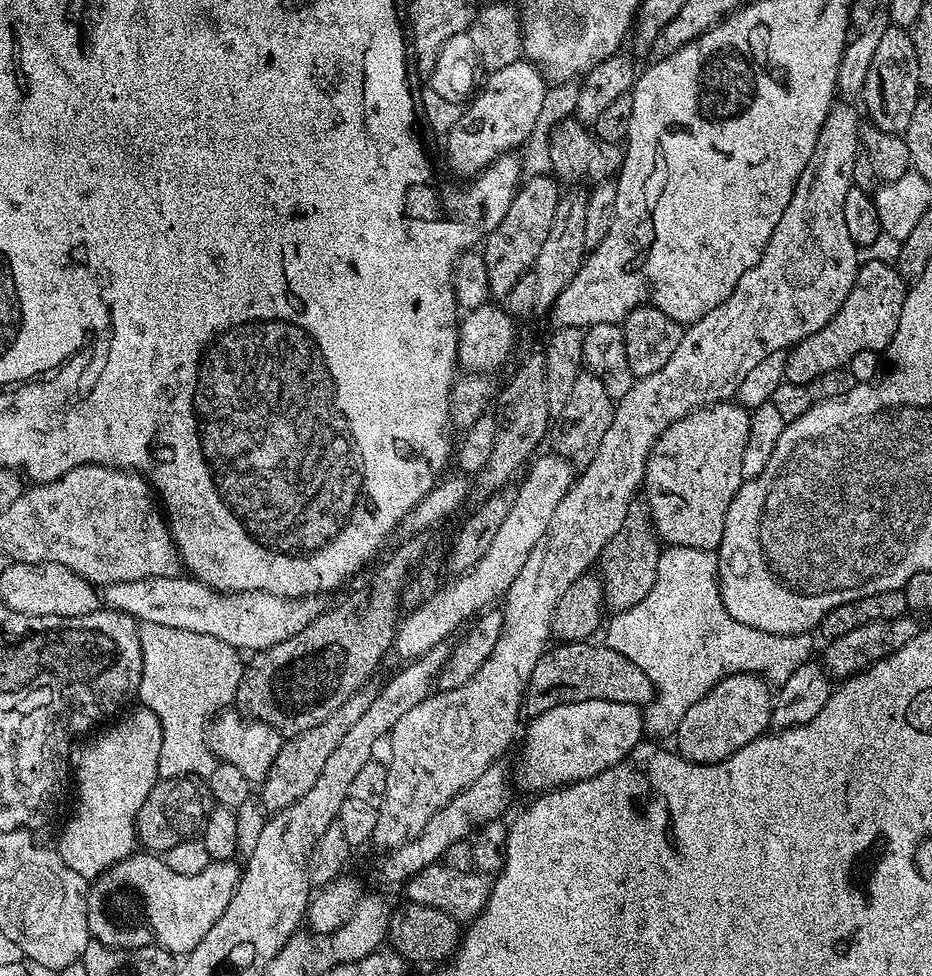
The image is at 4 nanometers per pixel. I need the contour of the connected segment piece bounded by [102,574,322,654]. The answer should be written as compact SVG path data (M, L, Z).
M188 574L109 584L103 589L102 600L109 609L125 612L138 622L213 636L248 654L286 642L286 638L301 632L322 611L321 597L316 594L293 598L269 592L220 592Z

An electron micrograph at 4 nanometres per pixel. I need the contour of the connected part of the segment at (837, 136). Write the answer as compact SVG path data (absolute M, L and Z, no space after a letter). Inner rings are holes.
M833 103L826 114L826 122L822 122L818 138L814 142L814 154L810 154L810 162L806 162L806 170L802 170L794 186L794 194L786 210L782 210L782 218L778 218L778 226L774 226L774 234L770 234L770 242L760 253L756 265L746 270L742 278L738 278L738 286L734 286L726 302L714 306L710 314L685 327L682 342L678 342L678 350L674 350L670 362L666 362L666 366L662 366L658 374L639 377L630 386L630 390L626 390L624 397L615 401L614 422L610 422L594 458L583 465L582 471L575 477L575 483L550 519L550 526L546 527L542 538L530 550L518 576L503 596L504 625L490 658L482 662L478 674L474 674L474 678L466 682L466 686L429 694L422 702L418 702L418 706L414 706L414 710L402 714L402 718L398 718L393 726L390 733L392 760L388 764L386 794L378 805L380 822L372 835L372 840L380 843L384 850L391 850L420 836L426 822L430 822L430 818L438 814L438 810L442 810L442 806L449 804L462 790L482 778L485 770L497 763L501 759L500 755L511 746L516 731L518 736L521 731L524 691L530 682L530 674L534 674L538 658L542 658L542 654L548 651L553 639L554 606L558 606L562 594L572 583L579 576L585 575L591 569L588 568L591 564L593 567L597 563L606 542L610 542L610 538L618 532L626 514L633 511L632 499L635 496L637 499L641 491L648 456L660 435L693 408L731 401L742 378L746 378L746 374L750 374L750 370L754 370L754 366L758 366L762 358L790 350L798 342L802 342L802 338L822 330L822 326L826 326L826 322L830 322L830 318L838 314L842 302L846 302L846 294L850 294L856 270L862 263L861 257L856 257L858 245L846 231L846 218L842 211L846 194L850 194L854 187L854 158L862 151L861 113L856 113L848 104L851 103Z

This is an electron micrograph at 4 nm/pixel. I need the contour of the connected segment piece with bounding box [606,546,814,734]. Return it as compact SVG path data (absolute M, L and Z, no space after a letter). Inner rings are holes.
M668 546L661 551L658 558L658 570L654 578L654 586L650 589L650 594L646 594L646 598L642 598L642 602L638 602L638 606L626 609L625 612L615 613L606 624L606 632L608 628L608 637L606 643L608 647L618 650L618 654L622 654L626 658L630 658L630 662L634 662L634 666L642 666L642 670L646 670L646 676L652 680L654 689L654 700L660 709L657 710L656 716L664 723L664 728L668 734L675 733L678 722L682 722L682 714L686 714L686 710L690 710L690 706L694 706L694 702L698 702L698 698L704 695L716 685L718 681L727 676L733 676L739 672L754 672L764 677L765 680L773 685L779 686L786 682L786 678L790 678L790 674L794 674L794 670L798 670L798 666L802 666L807 660L813 659L812 652L812 636L805 634L802 636L779 636L778 634L770 634L758 630L754 626L746 626L740 624L726 610L726 606L720 597L720 581L718 579L718 560L711 551L703 548L687 548L686 546Z

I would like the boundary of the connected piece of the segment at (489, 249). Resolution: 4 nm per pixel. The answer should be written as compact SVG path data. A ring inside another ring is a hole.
M529 176L516 189L514 202L506 210L506 218L483 241L482 251L486 262L486 275L490 278L490 293L496 298L507 298L514 282L522 274L533 271L535 258L541 253L541 247L549 236L551 222L562 193L561 181L556 176Z

